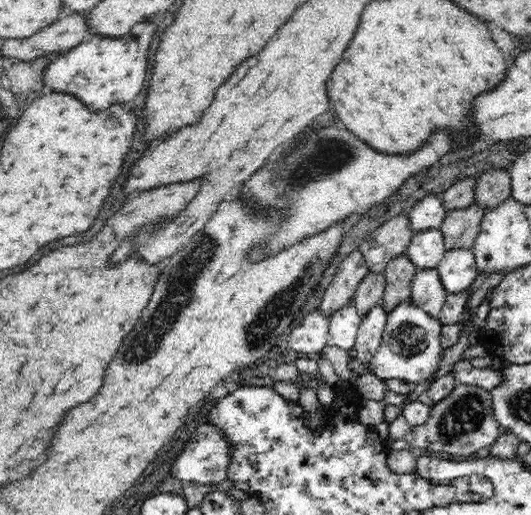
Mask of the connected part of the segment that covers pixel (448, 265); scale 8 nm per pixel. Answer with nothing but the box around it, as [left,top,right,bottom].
[436,248,478,294]

